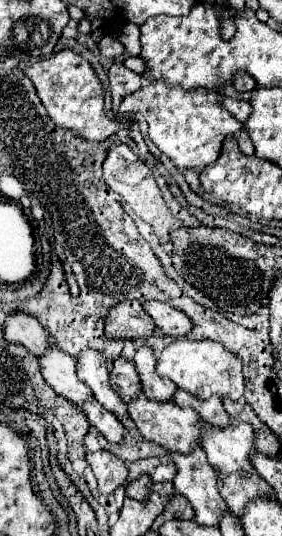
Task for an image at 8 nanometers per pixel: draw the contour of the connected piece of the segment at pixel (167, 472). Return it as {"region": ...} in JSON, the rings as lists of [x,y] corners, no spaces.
{"region":[[[161,462],[161,464],[153,470],[151,480],[153,480],[153,482],[171,482],[171,480],[175,478],[175,474],[177,474],[177,468],[175,468],[173,462]]]}

